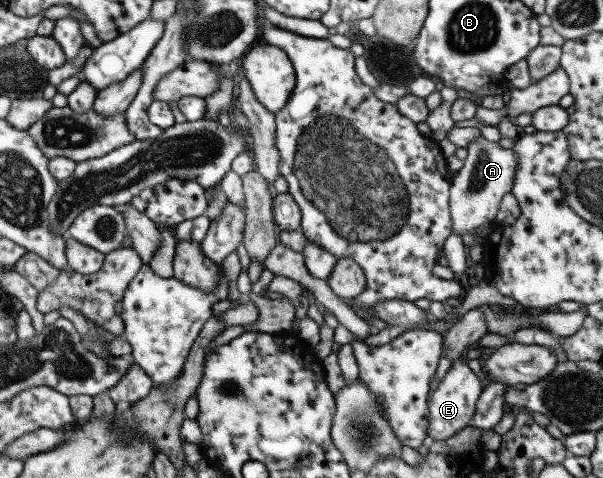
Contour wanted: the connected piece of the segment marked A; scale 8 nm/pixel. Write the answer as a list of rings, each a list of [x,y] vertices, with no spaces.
[[[479,136],[464,147],[467,157],[463,167],[451,177],[448,189],[448,208],[451,216],[452,232],[457,235],[472,233],[474,229],[489,225],[497,213],[501,198],[511,191],[517,168],[513,151],[500,147],[497,142],[487,141]]]

